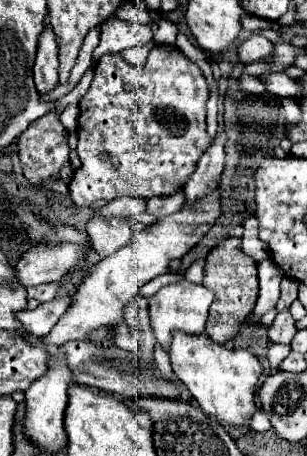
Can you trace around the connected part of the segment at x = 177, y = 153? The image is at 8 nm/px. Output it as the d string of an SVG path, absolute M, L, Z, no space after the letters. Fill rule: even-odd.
M156 44L150 50L150 56L146 60L146 64L142 68L132 66L130 62L126 62L120 54L104 54L98 60L98 66L94 68L94 78L92 84L88 88L88 92L84 94L84 98L80 100L80 118L78 118L78 158L82 162L82 166L74 172L72 182L70 182L70 198L74 200L76 206L90 206L96 200L114 200L116 196L140 196L140 198L152 198L152 196L168 196L178 192L190 178L190 174L196 168L198 158L204 154L204 150L208 148L208 144L212 142L212 138L206 134L206 102L208 102L210 90L206 84L206 78L202 74L202 70L190 62L176 46L166 46L166 44Z

